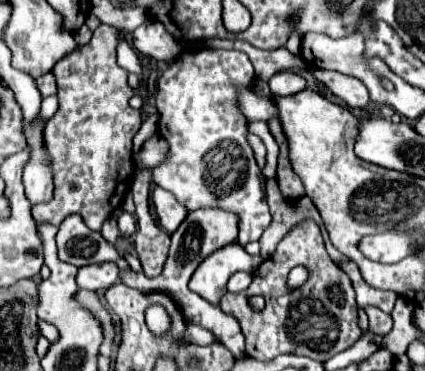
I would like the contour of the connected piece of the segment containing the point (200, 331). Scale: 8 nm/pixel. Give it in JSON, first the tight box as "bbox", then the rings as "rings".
{"bbox":[184,324,216,346],"rings":[[[188,324],[188,330],[186,330],[186,334],[184,334],[184,340],[186,340],[186,342],[192,342],[192,344],[198,344],[198,346],[208,346],[208,344],[212,344],[216,338],[214,338],[214,334],[208,332],[206,328]]]}

